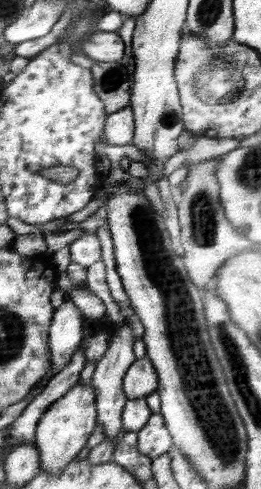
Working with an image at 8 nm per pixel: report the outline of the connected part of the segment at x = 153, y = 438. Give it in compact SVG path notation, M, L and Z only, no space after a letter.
M159 412L152 413L148 422L137 433L136 448L140 454L154 460L174 448L164 417Z

